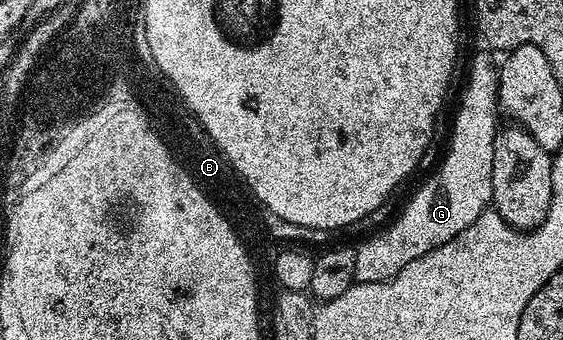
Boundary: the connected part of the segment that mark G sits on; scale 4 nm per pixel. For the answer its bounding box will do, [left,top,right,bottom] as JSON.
[355,52,500,281]

